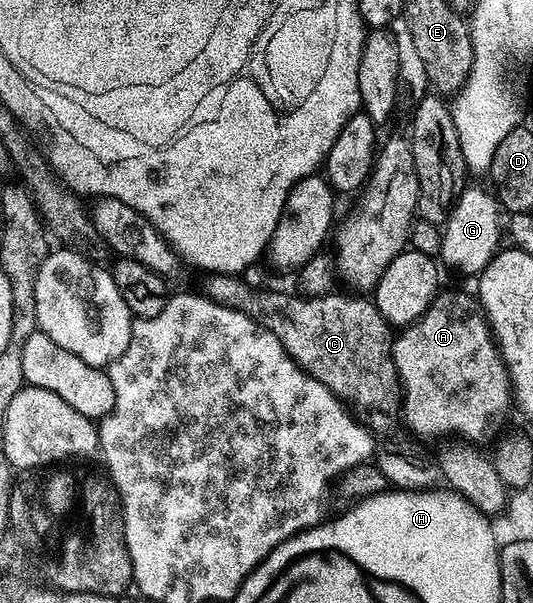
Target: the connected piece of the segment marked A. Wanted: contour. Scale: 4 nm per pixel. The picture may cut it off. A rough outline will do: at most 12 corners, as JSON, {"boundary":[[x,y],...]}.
{"boundary":[[473,294],[395,338],[404,419],[474,441],[512,403]]}

